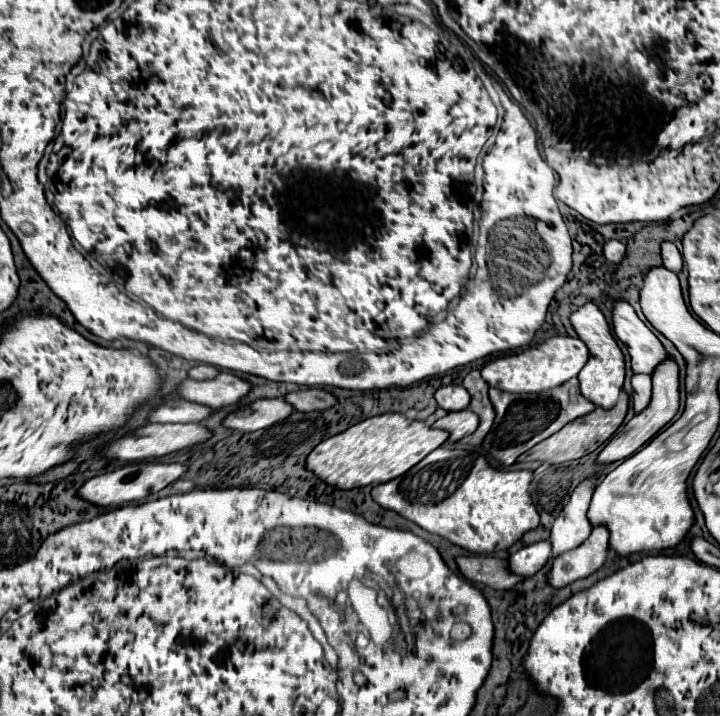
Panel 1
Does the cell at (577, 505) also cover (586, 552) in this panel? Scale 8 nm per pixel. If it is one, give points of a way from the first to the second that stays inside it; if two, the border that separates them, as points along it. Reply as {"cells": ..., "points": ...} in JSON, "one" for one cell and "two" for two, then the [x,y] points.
{"cells":"two","points":[[554,558],[584,543],[585,539],[588,539],[592,533],[594,526]]}

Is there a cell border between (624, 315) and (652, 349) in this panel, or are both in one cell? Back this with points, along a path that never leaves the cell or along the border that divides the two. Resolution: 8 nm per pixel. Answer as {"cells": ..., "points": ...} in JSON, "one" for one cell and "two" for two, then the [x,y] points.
{"cells":"one","points":[[633,319]]}

